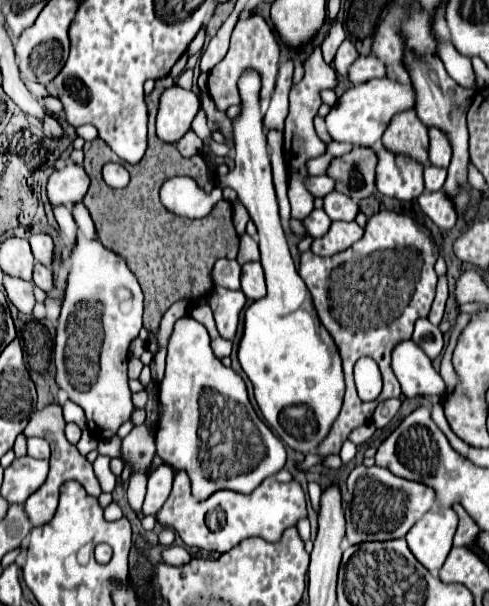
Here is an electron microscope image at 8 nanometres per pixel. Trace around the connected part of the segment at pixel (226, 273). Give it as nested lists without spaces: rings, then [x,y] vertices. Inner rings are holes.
[[[217,260],[215,268],[213,268],[213,282],[215,286],[223,286],[229,290],[241,290],[239,284],[239,274],[241,274],[241,266],[237,264],[237,260]]]

